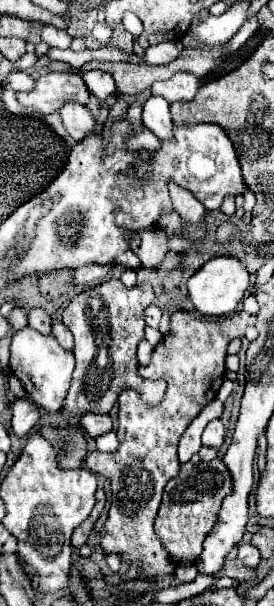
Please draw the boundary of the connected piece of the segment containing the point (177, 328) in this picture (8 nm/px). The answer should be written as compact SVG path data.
M175 311L171 317L171 333L155 349L151 363L139 367L143 379L163 379L167 383L165 397L159 405L147 405L139 391L125 389L119 395L119 451L93 451L85 463L93 473L111 481L111 509L109 519L101 531L103 553L115 553L127 565L139 563L143 567L139 579L153 579L157 575L173 575L175 561L165 551L153 531L153 523L161 505L163 487L179 473L177 443L189 423L199 411L217 397L225 373L227 345L235 337L243 337L245 329L255 323L255 315L239 311L223 321L201 321L189 311Z

